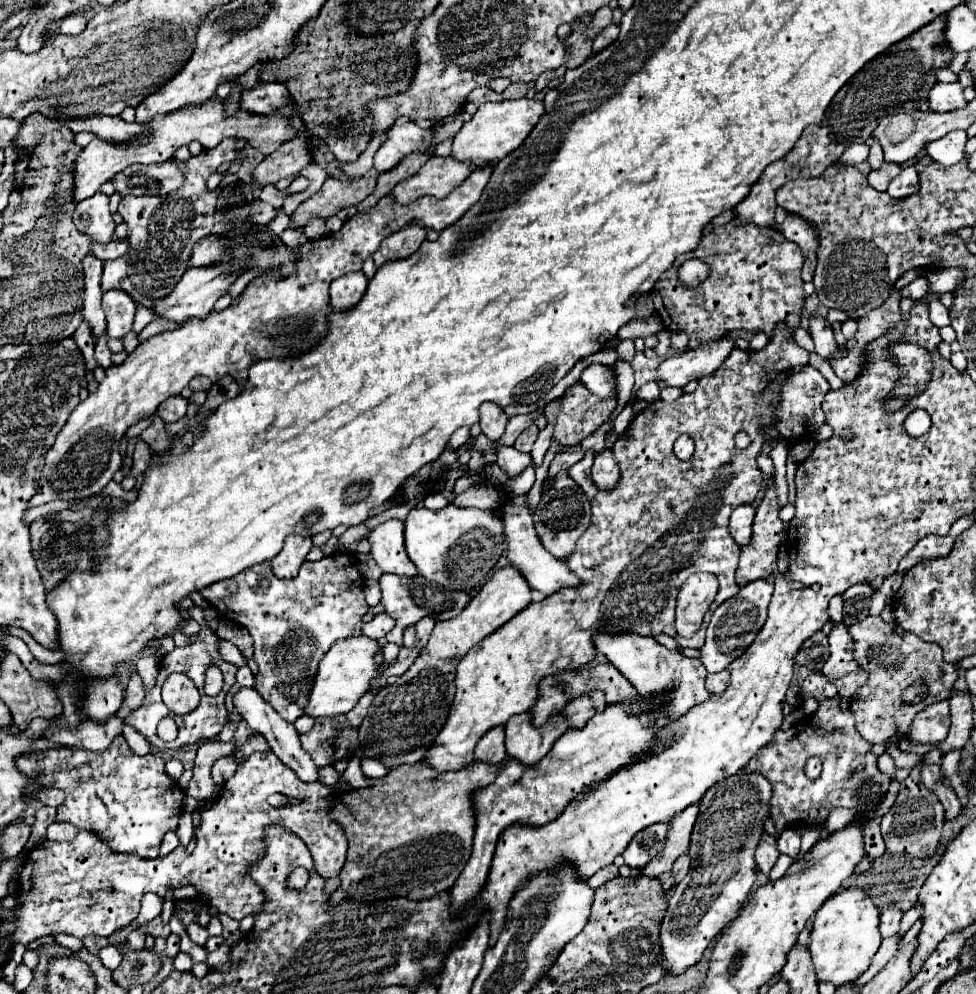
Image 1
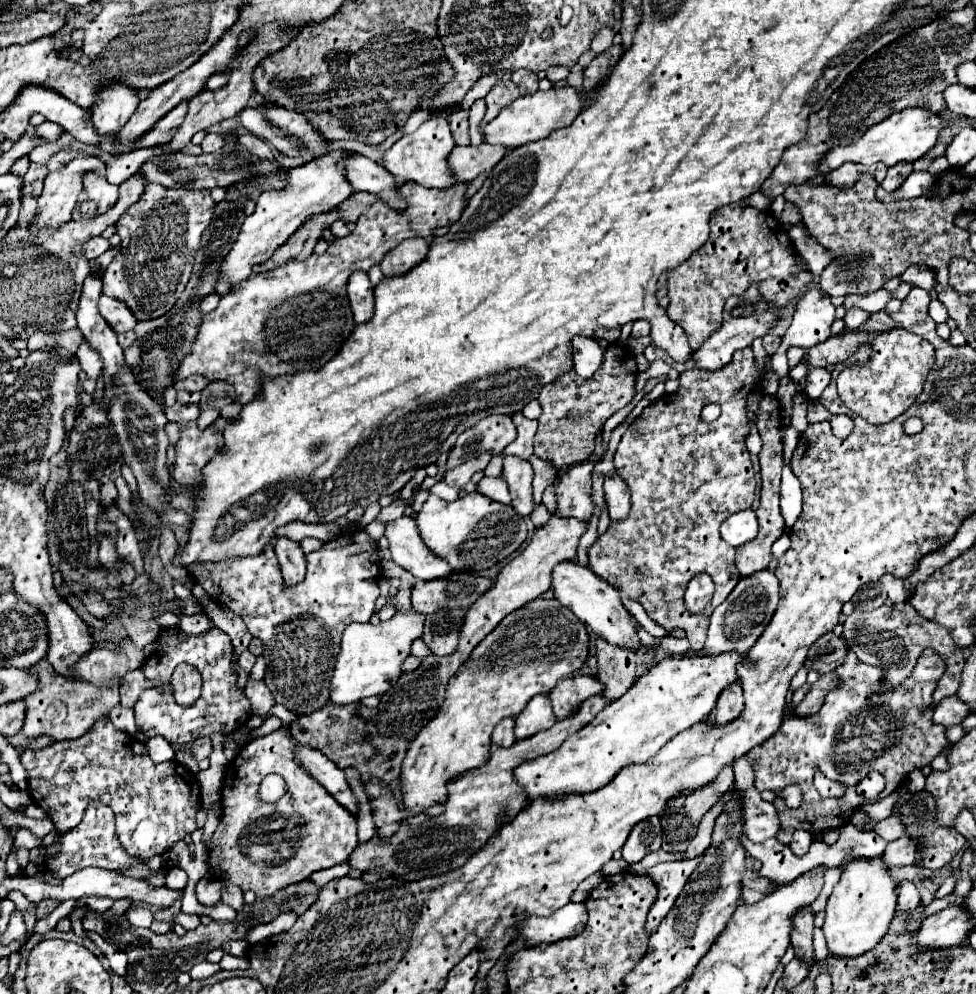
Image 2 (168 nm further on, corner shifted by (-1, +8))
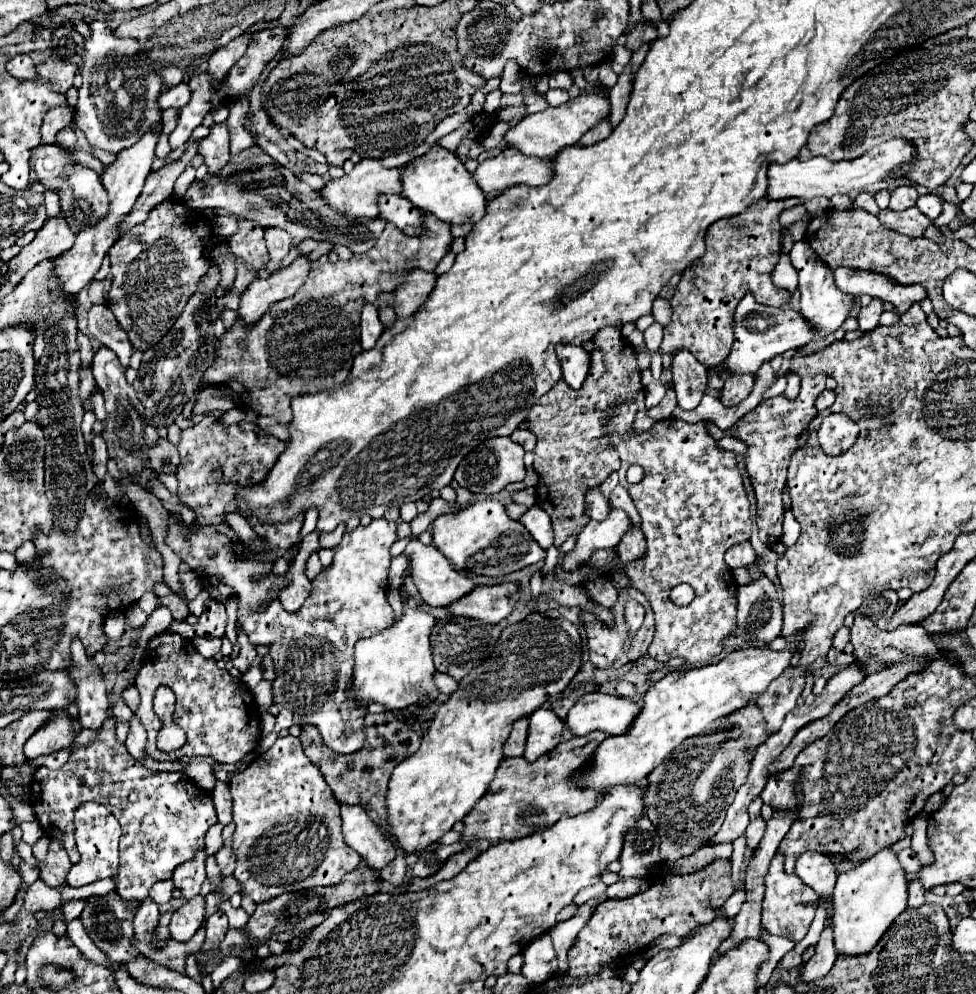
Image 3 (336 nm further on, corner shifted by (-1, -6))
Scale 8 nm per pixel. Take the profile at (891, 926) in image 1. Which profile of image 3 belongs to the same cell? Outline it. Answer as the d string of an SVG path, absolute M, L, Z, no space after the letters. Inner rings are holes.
M914 880L910 882L910 908L920 908L926 900L924 900L924 894L926 894L926 888L922 886L920 880Z

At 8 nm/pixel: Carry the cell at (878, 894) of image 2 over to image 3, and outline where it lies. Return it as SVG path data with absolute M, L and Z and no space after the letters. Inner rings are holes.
M890 848L880 850L860 866L842 872L834 890L834 944L838 954L858 956L870 952L898 914L906 910L908 876Z

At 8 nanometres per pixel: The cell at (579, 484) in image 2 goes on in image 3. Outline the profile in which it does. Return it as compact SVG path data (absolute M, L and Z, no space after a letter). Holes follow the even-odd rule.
M592 488L586 494L586 514L592 520L604 520L610 514L610 502L602 496L600 488Z

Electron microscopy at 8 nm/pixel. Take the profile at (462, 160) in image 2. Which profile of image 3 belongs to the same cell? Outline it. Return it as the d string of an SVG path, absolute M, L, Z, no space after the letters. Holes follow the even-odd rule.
M516 148L500 152L496 158L484 160L474 172L474 180L488 194L496 190L508 190L516 184L544 186L552 180L552 158L524 156Z

